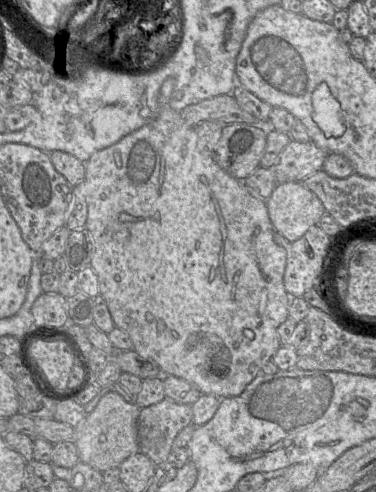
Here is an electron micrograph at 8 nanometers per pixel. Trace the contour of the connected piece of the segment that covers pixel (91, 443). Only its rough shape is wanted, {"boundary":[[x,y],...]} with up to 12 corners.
{"boundary":[[105,394],[75,426],[79,462],[101,473],[139,452],[140,409]]}

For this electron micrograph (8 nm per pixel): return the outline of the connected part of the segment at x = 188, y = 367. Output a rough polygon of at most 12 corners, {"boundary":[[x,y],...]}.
{"boundary":[[167,106],[85,163],[133,350],[219,399],[282,345],[266,201]]}

